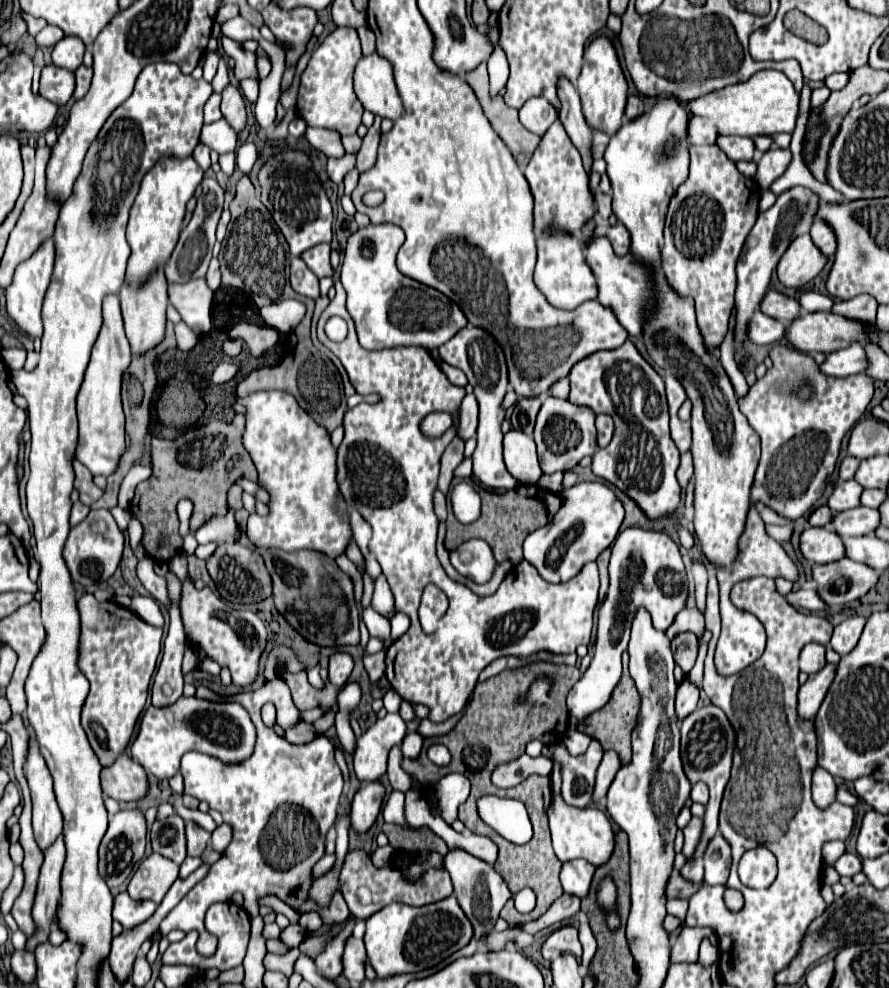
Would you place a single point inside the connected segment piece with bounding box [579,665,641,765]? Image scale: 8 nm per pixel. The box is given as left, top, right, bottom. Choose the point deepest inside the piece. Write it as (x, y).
(612, 727)

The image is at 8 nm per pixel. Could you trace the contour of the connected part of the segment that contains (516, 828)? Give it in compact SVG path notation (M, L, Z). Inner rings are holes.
M485 795L477 799L477 811L483 823L515 845L525 845L533 836L527 809L517 799Z

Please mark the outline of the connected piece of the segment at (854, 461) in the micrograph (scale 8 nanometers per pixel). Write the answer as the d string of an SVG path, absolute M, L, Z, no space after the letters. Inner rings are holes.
M851 455L845 457L845 459L841 461L841 467L839 467L839 477L841 477L841 479L853 479L857 467L859 467L859 459L857 459L857 457L851 457Z

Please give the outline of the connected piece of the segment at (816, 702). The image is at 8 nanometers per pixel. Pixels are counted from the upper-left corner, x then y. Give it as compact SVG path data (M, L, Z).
M827 663L819 673L809 675L807 683L799 689L799 715L813 719L817 715L817 709L821 707L821 701L825 699L833 679L837 675L837 665Z

